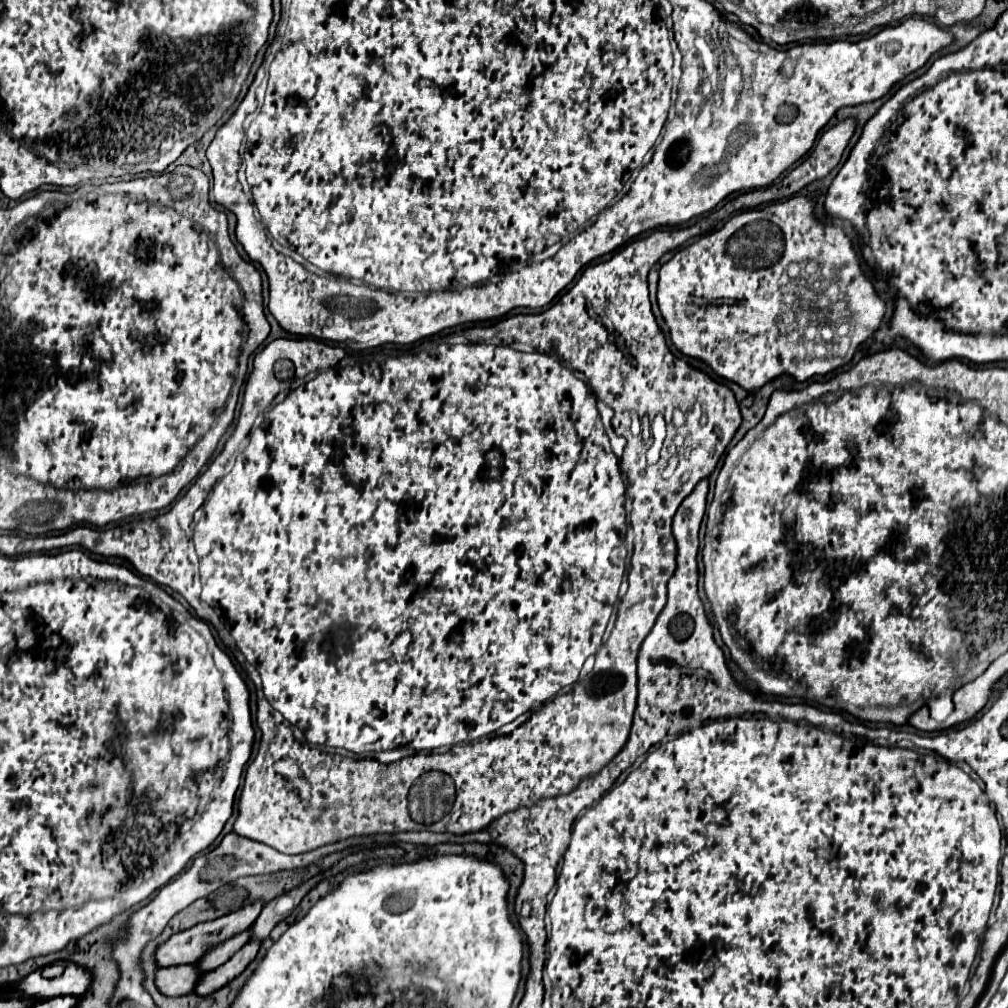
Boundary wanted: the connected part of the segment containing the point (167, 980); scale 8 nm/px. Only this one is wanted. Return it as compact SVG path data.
M196 963L190 965L176 965L168 969L160 969L156 973L156 985L164 995L176 997L176 995L188 995L194 993L196 983L200 981L204 973L198 969Z

